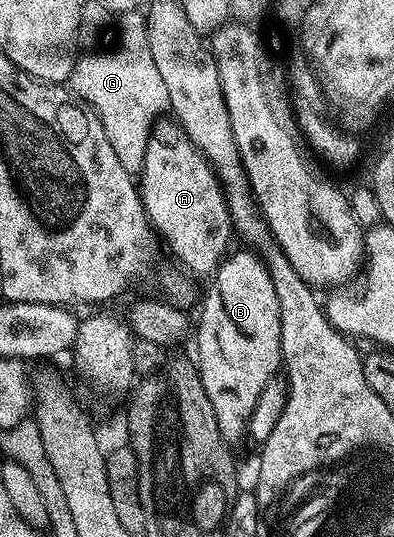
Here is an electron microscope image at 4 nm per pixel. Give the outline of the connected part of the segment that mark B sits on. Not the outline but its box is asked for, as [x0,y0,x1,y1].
[193,249,283,445]

